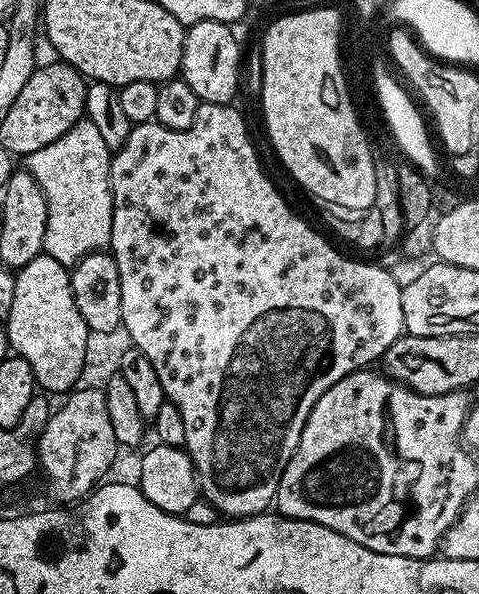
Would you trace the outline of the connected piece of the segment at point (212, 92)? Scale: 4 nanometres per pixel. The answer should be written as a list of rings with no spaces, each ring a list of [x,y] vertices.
[[[202,21],[186,26],[183,34],[181,79],[203,103],[230,105],[239,93],[239,41],[226,21]]]

